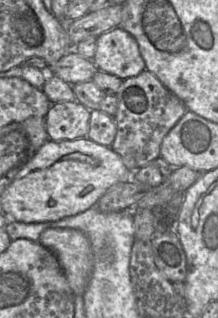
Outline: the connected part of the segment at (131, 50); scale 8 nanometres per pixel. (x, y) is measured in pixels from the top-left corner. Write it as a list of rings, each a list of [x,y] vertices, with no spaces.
[[[121,27],[99,35],[92,60],[98,70],[124,80],[145,70],[145,62],[135,39]]]

